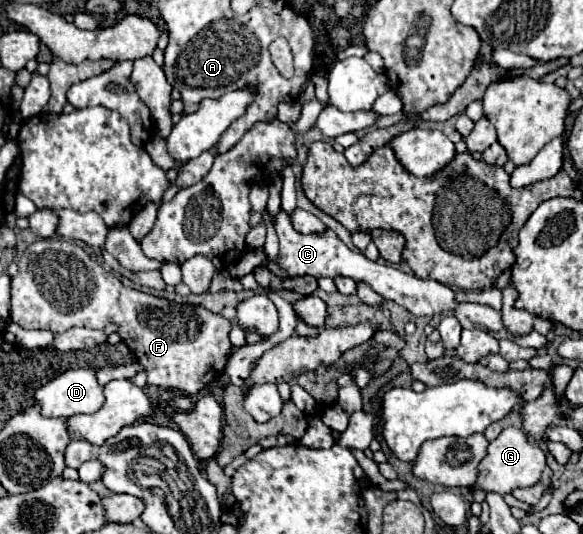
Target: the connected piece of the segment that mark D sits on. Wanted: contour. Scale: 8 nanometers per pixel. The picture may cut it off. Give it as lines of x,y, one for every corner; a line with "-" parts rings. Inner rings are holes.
69,369
41,385
33,393
43,417
71,417
95,413
103,405
103,389
95,381
93,369

